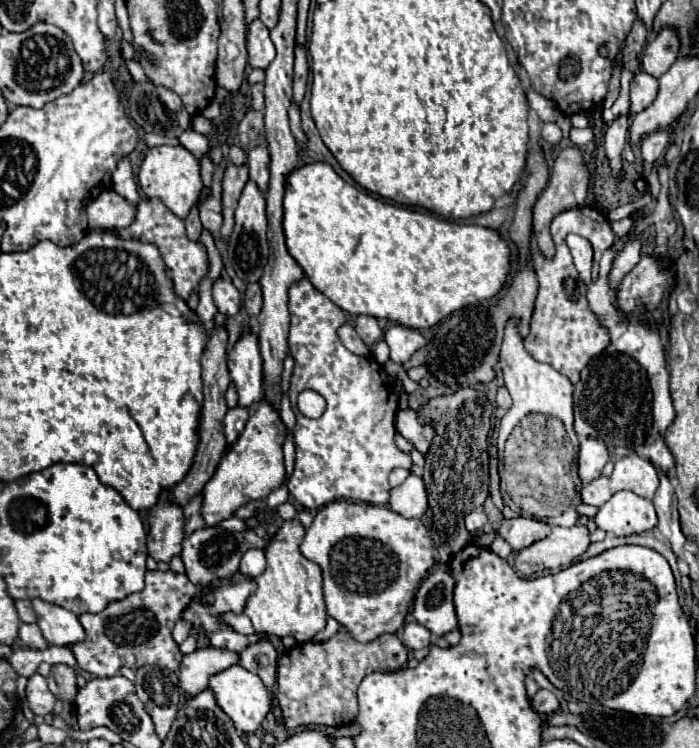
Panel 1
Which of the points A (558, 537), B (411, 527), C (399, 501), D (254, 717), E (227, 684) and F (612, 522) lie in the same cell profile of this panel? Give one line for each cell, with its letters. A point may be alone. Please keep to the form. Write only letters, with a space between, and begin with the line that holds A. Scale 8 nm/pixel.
A
B
C
D E
F

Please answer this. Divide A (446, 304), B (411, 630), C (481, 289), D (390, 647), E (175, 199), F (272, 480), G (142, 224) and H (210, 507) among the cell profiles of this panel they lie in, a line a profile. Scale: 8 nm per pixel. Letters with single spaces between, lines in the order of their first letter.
A C
B
D
E
F H
G

